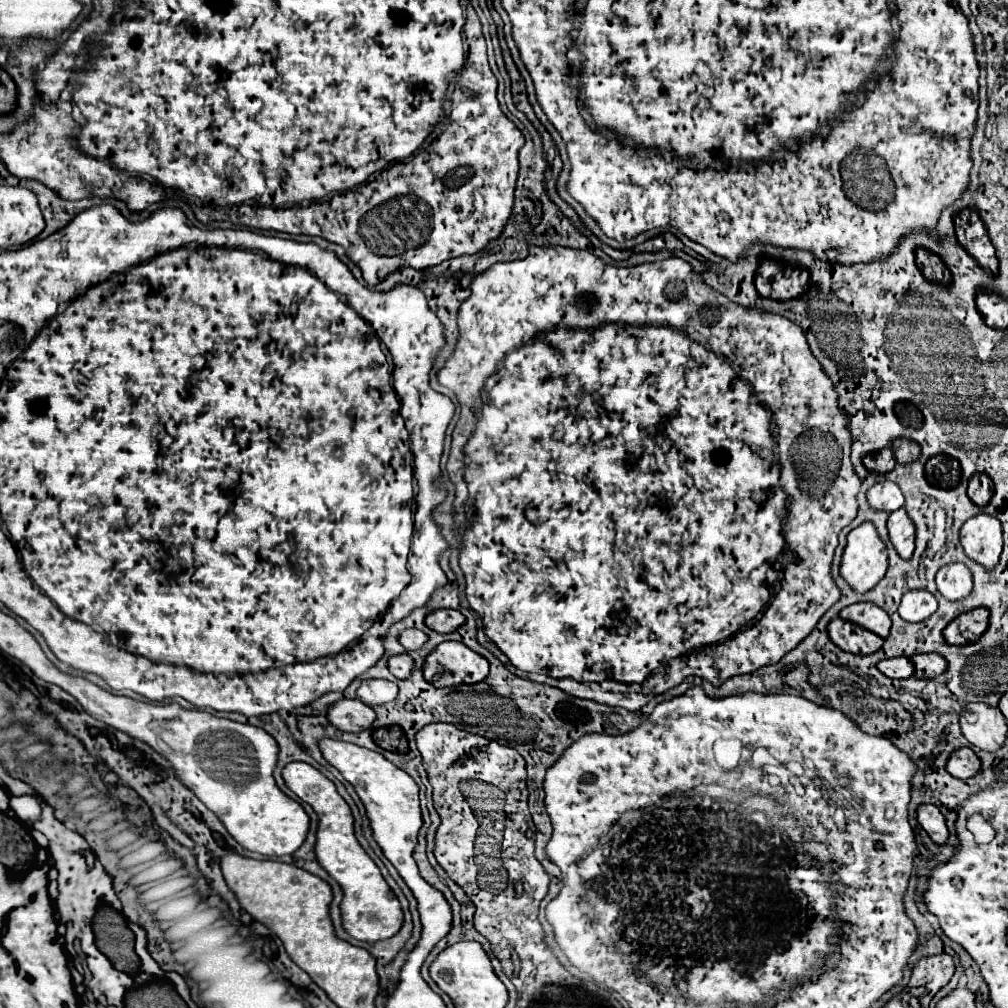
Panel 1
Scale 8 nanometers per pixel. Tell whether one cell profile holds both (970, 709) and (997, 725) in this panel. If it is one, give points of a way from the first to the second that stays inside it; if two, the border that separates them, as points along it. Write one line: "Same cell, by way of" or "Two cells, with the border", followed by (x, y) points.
Same cell, by way of (984, 712)

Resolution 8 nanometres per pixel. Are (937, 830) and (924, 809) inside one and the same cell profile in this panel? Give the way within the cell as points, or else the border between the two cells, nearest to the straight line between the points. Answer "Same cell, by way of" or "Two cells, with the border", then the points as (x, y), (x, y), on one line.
Same cell, by way of (932, 824)

